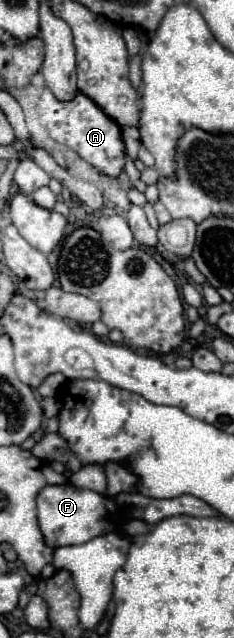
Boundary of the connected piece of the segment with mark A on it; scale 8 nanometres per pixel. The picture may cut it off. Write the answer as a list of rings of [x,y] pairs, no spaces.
[[[43,89],[37,101],[37,113],[41,125],[51,133],[57,143],[73,149],[81,159],[91,163],[99,173],[107,177],[119,177],[125,167],[125,143],[121,139],[121,127],[115,119],[103,113],[103,109],[81,91],[69,101],[59,101],[49,89]]]

